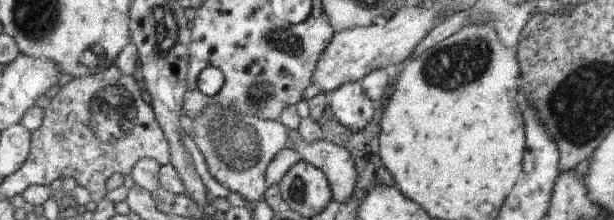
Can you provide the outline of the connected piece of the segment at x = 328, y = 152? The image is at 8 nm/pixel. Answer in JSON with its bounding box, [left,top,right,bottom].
[287,128,357,202]

